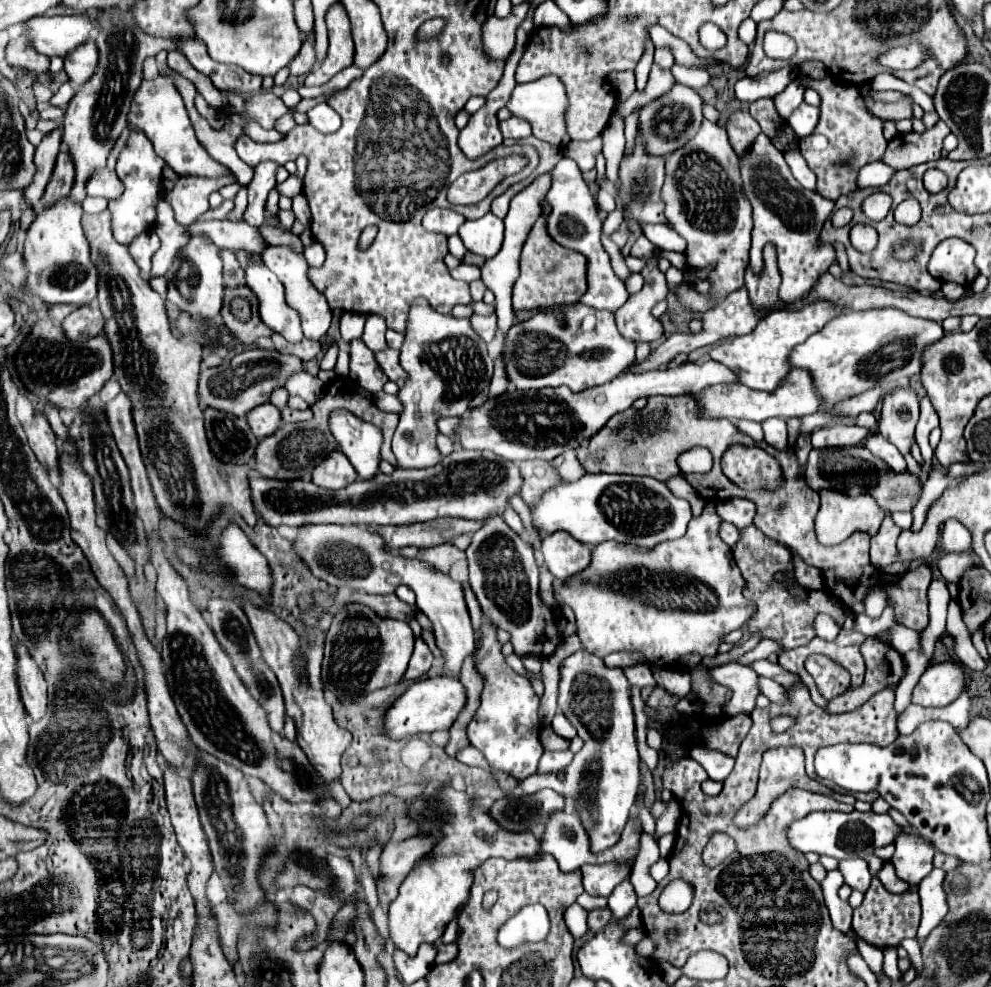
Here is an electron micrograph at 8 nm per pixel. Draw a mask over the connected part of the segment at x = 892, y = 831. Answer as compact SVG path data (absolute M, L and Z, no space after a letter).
M815 811L799 821L795 821L789 827L789 841L791 845L801 851L801 853L819 853L819 855L827 855L827 857L835 857L835 859L867 859L873 855L873 851L877 847L885 847L889 843L895 841L897 835L901 835L903 829L887 815L877 815L873 811L867 813L859 813L859 811L851 811L851 813L837 813L837 811Z

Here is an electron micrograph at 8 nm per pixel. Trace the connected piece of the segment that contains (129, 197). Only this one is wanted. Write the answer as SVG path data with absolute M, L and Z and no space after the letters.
M133 131L125 149L117 159L117 177L123 181L125 191L119 199L109 203L113 235L121 245L129 245L139 233L151 229L155 225L155 205L161 199L161 169L163 159L155 155L151 141L141 131Z

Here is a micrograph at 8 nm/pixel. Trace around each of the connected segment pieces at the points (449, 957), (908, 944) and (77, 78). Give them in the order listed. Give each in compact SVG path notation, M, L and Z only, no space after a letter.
M439 943L439 953L437 953L435 963L449 963L449 961L453 961L457 957L457 953L459 953L457 943L451 943L451 945Z
M907 939L907 941L901 941L901 947L909 953L909 959L915 963L915 969L921 971L921 967L923 967L923 961L921 961L921 943L915 941L915 939Z
M87 41L85 45L81 45L79 49L75 49L65 57L65 73L73 85L77 87L85 85L93 77L97 61L99 61L99 51L93 41Z

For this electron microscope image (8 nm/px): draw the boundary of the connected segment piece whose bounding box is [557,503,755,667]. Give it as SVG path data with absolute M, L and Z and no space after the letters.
M707 503L703 515L689 523L687 533L681 539L663 541L651 549L617 541L597 545L593 549L591 565L565 581L557 591L557 599L575 611L585 649L597 657L605 657L613 651L641 653L645 659L643 663L651 667L659 663L677 667L681 657L691 653L697 653L701 659L715 657L723 637L733 629L741 629L755 615L755 605L743 597L745 581L733 561L731 547L719 537L721 521L723 519L715 513L715 505Z

